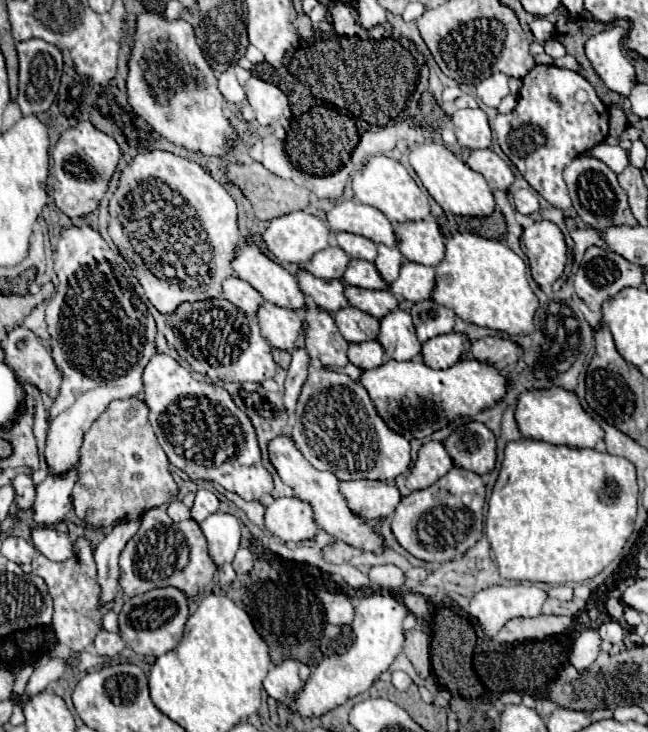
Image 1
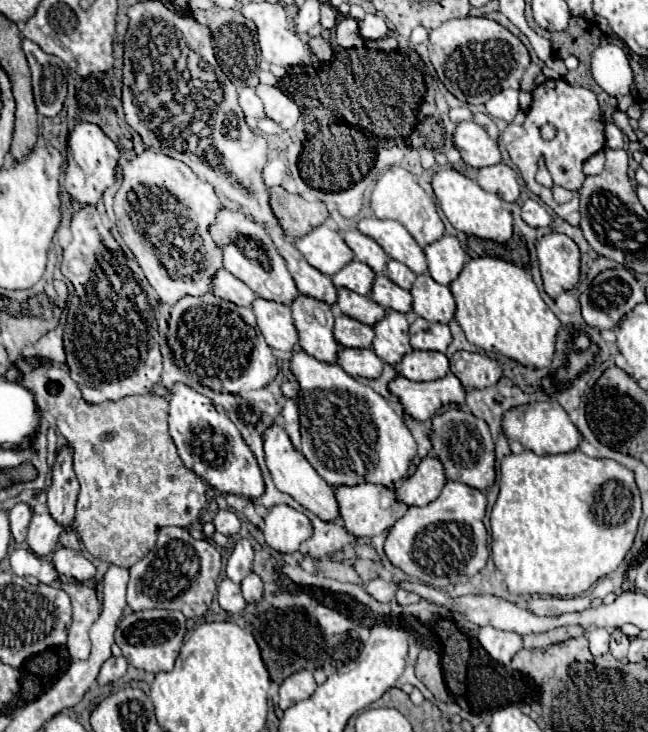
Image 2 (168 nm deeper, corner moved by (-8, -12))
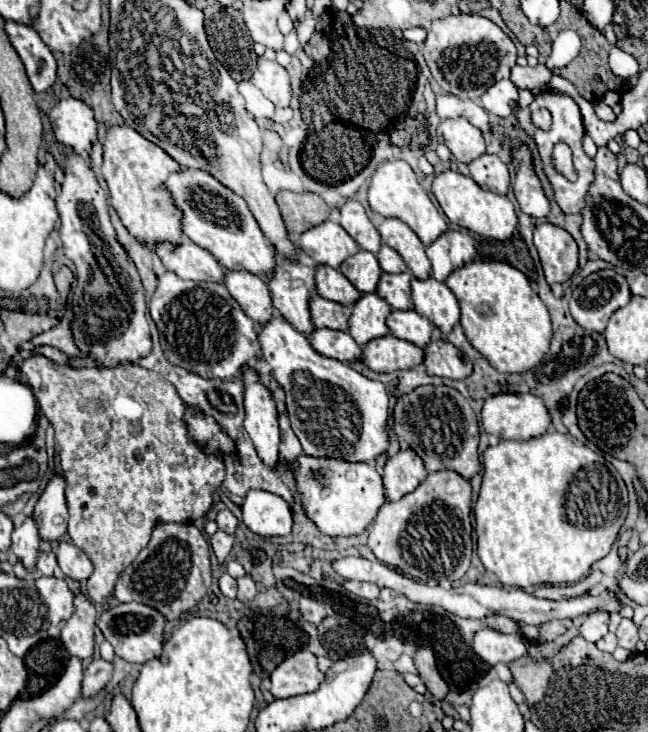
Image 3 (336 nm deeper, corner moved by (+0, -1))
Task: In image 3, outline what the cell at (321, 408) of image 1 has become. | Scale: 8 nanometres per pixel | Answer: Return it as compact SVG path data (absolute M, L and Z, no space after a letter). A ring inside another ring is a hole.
M273 317L267 325L263 325L259 333L259 345L263 359L273 367L275 379L287 393L287 415L305 455L331 457L349 463L373 463L379 455L385 455L389 447L389 395L383 383L367 379L365 375L357 373L337 359L319 355L311 347L309 339L303 333L295 331L287 321L283 321L283 317Z

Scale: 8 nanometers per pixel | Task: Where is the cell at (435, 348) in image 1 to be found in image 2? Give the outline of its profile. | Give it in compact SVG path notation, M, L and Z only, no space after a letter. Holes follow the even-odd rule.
M413 350L399 364L395 364L399 376L407 380L437 380L449 372L449 360L441 352Z

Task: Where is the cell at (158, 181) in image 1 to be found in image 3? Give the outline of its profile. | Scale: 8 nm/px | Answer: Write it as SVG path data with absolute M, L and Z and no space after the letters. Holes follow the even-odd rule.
M127 125L107 129L103 145L103 177L109 185L111 205L115 207L121 223L139 243L153 247L169 243L177 247L185 241L181 223L183 211L175 205L169 189L163 187L167 177L181 169L183 167L167 151L135 133L135 129Z

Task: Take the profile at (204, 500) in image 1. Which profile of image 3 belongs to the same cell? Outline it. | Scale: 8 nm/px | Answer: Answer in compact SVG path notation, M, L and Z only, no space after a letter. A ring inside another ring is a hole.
M229 509L219 511L217 517L215 517L215 521L217 521L217 525L219 525L221 531L233 535L233 531L235 531L235 527L237 527L237 519L235 519L235 515L233 515Z

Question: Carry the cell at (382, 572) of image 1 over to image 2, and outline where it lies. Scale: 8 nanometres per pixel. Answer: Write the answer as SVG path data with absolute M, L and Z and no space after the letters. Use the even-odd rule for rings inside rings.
M375 578L367 584L365 588L377 602L391 602L395 598L395 592L397 592L397 586L391 582L391 580L383 580L383 578Z

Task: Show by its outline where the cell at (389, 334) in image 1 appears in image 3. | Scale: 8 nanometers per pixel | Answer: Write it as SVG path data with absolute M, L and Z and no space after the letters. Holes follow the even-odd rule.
M377 293L363 295L355 305L353 305L353 315L351 315L351 329L349 335L363 347L373 339L389 335L387 327L387 317L391 313L391 307L385 299L381 299Z

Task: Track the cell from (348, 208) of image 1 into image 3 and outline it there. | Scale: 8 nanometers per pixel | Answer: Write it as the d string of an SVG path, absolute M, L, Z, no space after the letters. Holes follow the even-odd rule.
M387 217L377 221L377 231L381 235L381 241L389 247L393 247L403 261L407 263L407 267L411 269L411 273L419 279L427 279L431 273L431 263L425 255L425 247L419 241L419 237L411 231L409 225L405 225L401 219L395 217Z

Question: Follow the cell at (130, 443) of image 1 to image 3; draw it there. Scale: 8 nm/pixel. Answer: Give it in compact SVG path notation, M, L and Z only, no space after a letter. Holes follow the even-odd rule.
M33 355L21 365L19 377L31 387L54 429L67 479L67 533L95 567L87 581L89 599L103 603L119 573L147 545L155 523L189 523L209 511L213 491L225 477L225 465L187 441L181 423L187 405L171 383L141 365L73 369Z

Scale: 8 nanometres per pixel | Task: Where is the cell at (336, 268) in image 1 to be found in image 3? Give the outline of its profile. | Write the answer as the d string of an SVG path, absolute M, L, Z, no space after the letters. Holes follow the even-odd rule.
M357 251L355 255L347 257L341 263L341 273L363 293L375 293L377 281L381 277L381 267L377 263L377 257L369 251Z

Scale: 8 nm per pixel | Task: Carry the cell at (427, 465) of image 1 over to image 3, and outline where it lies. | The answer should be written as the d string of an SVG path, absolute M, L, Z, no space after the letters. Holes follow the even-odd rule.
M403 449L387 459L383 469L383 485L387 501L399 501L403 495L415 491L427 479L423 459L413 449Z

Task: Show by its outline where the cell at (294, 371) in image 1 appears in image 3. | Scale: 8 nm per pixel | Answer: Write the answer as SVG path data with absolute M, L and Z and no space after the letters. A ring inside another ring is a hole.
M287 413L279 415L279 427L281 427L281 445L279 445L279 457L281 457L281 461L279 461L279 467L283 467L285 463L295 461L303 453L303 449L299 445L299 439L291 431Z

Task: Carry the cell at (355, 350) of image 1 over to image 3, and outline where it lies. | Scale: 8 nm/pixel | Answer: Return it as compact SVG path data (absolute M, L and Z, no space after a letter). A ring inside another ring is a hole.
M315 329L309 335L311 345L315 345L317 353L323 353L325 357L333 357L339 361L357 361L363 355L363 349L357 345L357 341L343 331L335 329Z

